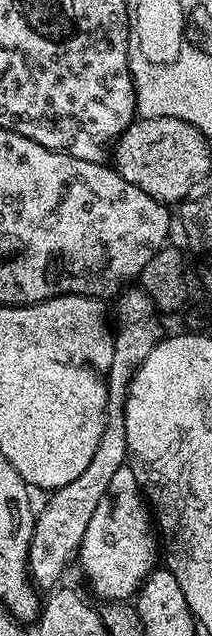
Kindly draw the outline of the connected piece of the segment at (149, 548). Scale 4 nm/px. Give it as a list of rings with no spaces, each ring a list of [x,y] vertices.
[[[130,466],[117,469],[113,481],[109,481],[109,489],[105,489],[105,497],[97,501],[97,509],[93,509],[93,518],[89,520],[89,529],[85,529],[85,537],[77,552],[77,567],[83,570],[87,583],[100,595],[103,601],[127,601],[138,592],[148,575],[157,567],[157,531],[153,526],[153,515],[145,502],[142,487],[137,477],[133,477]]]

